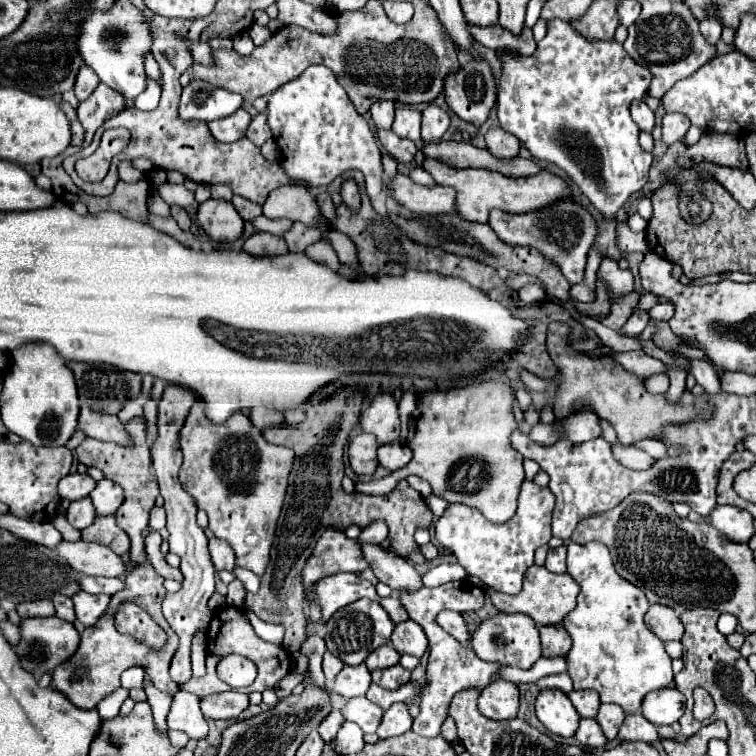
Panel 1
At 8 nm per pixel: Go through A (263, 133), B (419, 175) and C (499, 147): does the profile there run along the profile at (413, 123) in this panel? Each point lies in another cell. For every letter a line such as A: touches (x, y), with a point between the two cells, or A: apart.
A: apart
B: apart
C: apart

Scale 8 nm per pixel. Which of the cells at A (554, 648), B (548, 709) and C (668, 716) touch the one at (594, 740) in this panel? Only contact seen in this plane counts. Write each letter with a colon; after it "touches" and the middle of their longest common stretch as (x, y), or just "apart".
A: apart
B: touches (577, 727)
C: apart

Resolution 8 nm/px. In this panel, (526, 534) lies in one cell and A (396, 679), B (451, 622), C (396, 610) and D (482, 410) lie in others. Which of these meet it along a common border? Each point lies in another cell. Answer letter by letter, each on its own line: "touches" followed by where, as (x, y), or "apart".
A: apart
B: apart
C: apart
D: touches (484, 515)

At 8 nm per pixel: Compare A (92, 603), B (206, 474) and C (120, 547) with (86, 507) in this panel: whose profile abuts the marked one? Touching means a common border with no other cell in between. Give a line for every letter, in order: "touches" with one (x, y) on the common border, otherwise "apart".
A: apart
B: apart
C: touches (88, 525)

